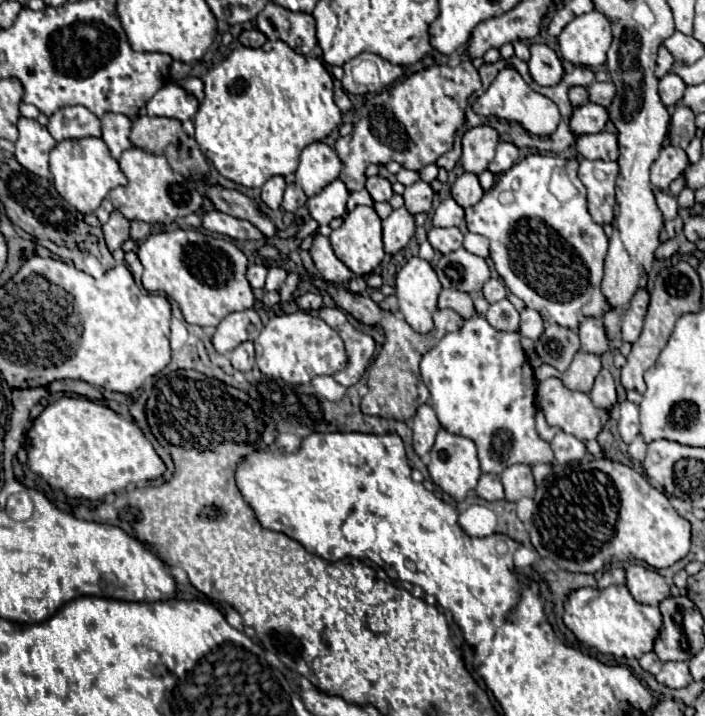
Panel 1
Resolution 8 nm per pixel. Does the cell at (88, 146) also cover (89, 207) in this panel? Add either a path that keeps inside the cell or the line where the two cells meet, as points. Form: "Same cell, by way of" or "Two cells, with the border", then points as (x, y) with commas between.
Same cell, by way of (98, 192)

